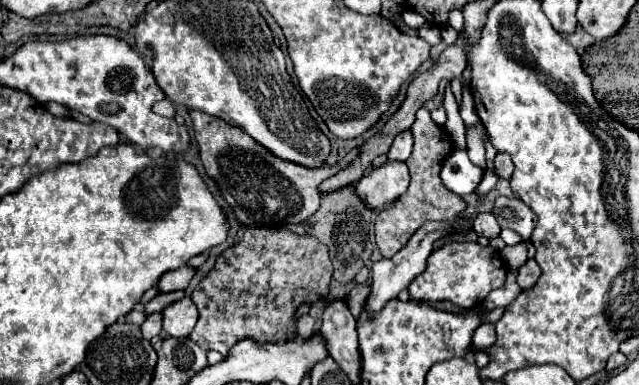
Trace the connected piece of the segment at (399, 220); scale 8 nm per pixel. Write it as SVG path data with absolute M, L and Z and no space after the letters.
M419 109L417 111L417 121L411 127L413 133L413 153L411 157L405 161L411 173L411 185L409 189L395 199L395 203L383 211L379 211L377 219L375 219L375 237L377 237L377 247L381 249L381 255L385 259L391 259L395 253L399 253L409 239L413 237L413 233L417 229L421 229L425 223L429 221L445 221L451 223L455 227L453 233L469 233L473 231L471 221L467 221L463 227L457 227L457 223L465 217L467 211L467 203L455 195L453 191L449 191L443 181L441 181L441 169L445 159L453 153L453 141L447 135L447 131L443 131L439 125L435 125L431 121L431 115L427 109Z

